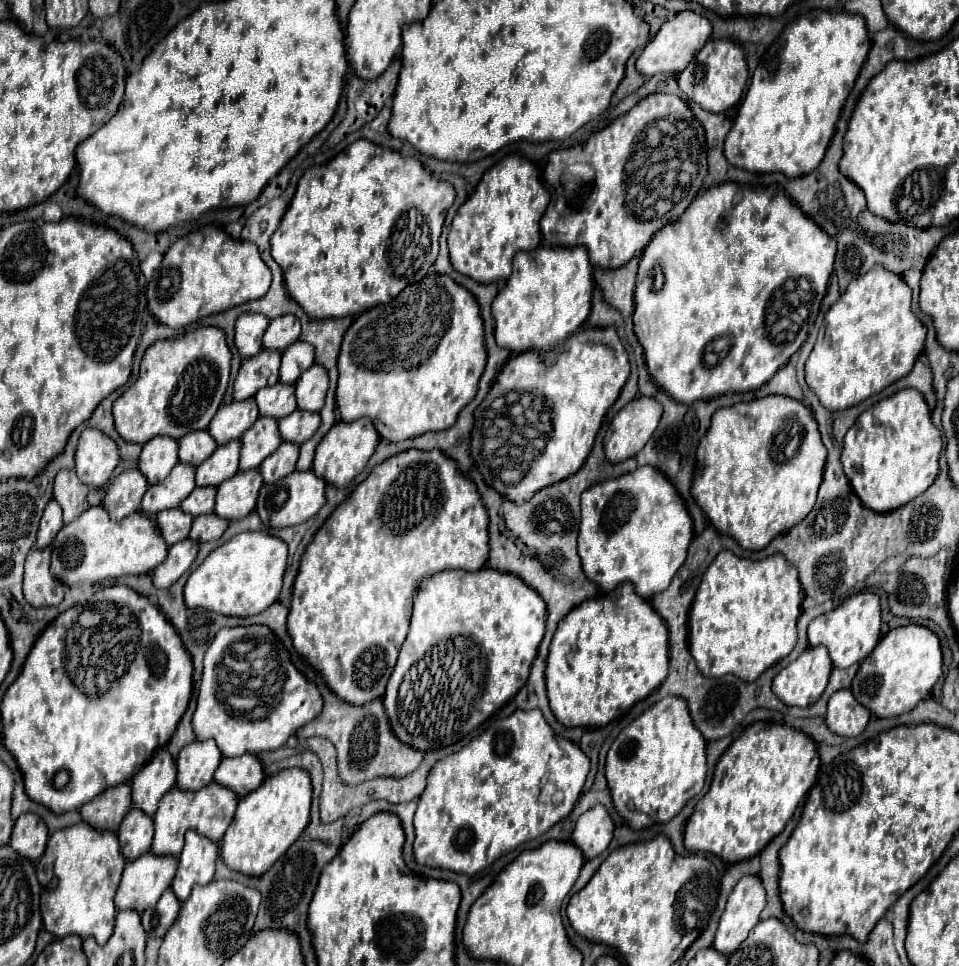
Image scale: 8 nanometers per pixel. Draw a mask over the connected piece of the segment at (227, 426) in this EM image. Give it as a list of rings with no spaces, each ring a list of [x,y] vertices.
[[[254,398],[242,402],[230,402],[218,408],[216,416],[212,418],[208,432],[216,440],[218,446],[228,444],[230,440],[238,440],[258,418],[258,406]]]

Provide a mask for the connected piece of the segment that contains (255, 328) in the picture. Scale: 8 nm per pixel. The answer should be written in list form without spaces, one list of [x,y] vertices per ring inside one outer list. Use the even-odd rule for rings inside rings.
[[[242,314],[236,320],[236,348],[242,358],[252,358],[262,350],[262,336],[268,328],[268,318],[260,314]]]

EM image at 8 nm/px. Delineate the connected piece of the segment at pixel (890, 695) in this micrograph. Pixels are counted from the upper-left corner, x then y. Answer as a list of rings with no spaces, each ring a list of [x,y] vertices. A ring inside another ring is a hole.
[[[918,624],[890,630],[868,658],[852,682],[852,694],[878,718],[892,718],[910,712],[920,700],[930,696],[932,686],[942,674],[942,650],[938,636]]]

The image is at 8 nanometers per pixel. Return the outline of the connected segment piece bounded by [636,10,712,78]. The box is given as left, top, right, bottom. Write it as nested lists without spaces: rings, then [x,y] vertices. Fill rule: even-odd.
[[[684,10],[662,24],[658,34],[648,42],[648,46],[638,56],[636,70],[646,78],[650,78],[654,74],[662,74],[662,72],[678,74],[688,66],[688,62],[694,58],[694,54],[706,44],[710,34],[712,34],[712,24],[708,18],[704,18],[702,14],[696,14],[692,10]]]

